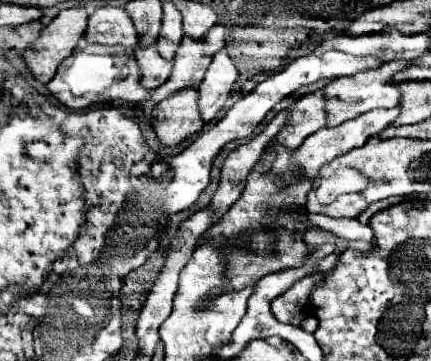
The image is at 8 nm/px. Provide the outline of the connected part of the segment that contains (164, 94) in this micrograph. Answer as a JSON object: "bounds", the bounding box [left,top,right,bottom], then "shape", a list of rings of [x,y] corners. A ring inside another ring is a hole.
{"bounds":[152,24,226,104],"shape":[[[216,24],[206,34],[206,40],[190,40],[188,36],[184,36],[174,56],[174,70],[170,78],[152,92],[152,102],[158,104],[178,90],[196,88],[202,80],[202,74],[206,74],[212,56],[226,46],[224,34],[226,34],[226,26]]]}

